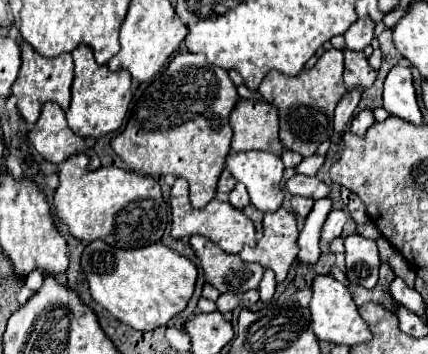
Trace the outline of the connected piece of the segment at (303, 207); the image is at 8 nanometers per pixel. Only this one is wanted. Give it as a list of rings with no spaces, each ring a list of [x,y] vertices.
[[[293,197],[293,199],[291,199],[293,213],[295,213],[295,215],[301,215],[301,217],[307,217],[307,215],[309,215],[313,203],[315,203],[315,201],[309,199],[309,197]]]

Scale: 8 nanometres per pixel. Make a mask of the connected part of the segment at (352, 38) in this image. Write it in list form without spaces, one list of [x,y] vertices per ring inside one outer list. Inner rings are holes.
[[[357,19],[345,33],[345,47],[351,51],[363,51],[373,39],[373,19]]]

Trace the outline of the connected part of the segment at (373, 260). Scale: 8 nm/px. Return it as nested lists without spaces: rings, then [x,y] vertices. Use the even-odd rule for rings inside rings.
[[[349,235],[345,239],[345,259],[347,259],[347,279],[353,285],[371,289],[379,279],[379,249],[375,239],[363,235]]]

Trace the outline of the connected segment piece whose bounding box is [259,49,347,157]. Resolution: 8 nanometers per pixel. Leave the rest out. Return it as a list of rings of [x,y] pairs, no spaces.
[[[325,51],[313,69],[303,71],[295,77],[287,77],[279,71],[269,71],[259,87],[263,99],[277,107],[281,121],[281,141],[289,151],[297,151],[303,157],[315,155],[317,147],[331,137],[333,111],[339,99],[345,95],[343,83],[343,51]]]

